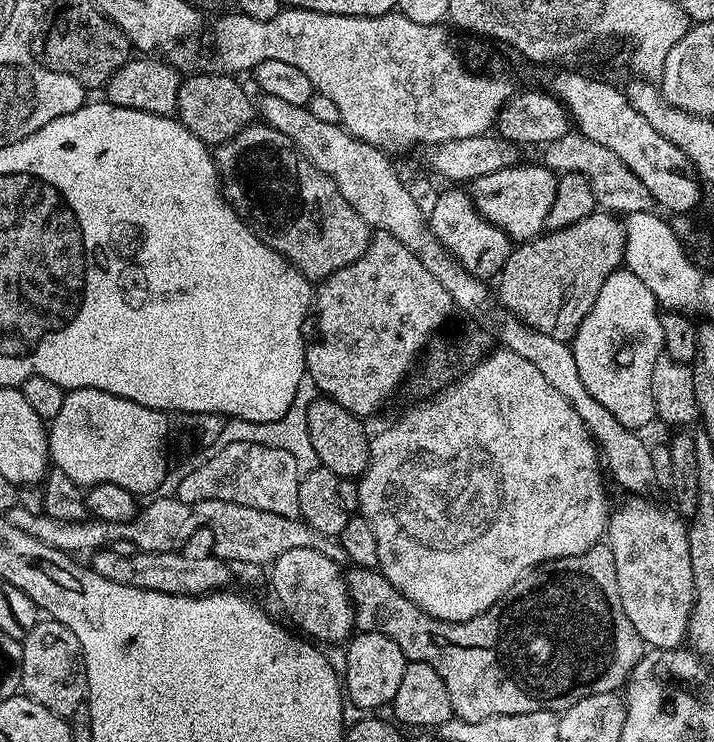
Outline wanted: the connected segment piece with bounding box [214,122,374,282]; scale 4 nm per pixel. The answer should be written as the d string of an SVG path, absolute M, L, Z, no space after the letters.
M253 122L244 125L234 138L215 145L214 159L224 199L247 222L258 239L287 258L309 282L319 282L342 270L342 266L348 266L368 249L374 235L370 225L361 218L358 210L354 210L354 206L350 206L350 202L346 202L346 198L342 198L335 182L315 168L292 141L269 124Z

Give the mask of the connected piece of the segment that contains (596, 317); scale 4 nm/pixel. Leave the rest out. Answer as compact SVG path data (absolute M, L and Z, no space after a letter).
M621 270L606 278L590 314L582 318L582 326L578 326L570 341L586 390L590 390L622 426L633 430L644 430L648 423L656 420L652 375L654 362L658 362L664 350L661 315L654 294L646 290L646 282L632 272Z

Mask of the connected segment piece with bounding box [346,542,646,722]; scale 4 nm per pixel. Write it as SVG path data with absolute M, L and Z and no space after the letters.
M607 543L595 544L590 550L582 554L573 556L563 556L557 560L548 560L545 564L539 564L537 568L531 568L525 576L498 601L490 610L478 614L469 620L462 622L450 622L449 620L439 620L426 610L422 610L406 594L402 594L391 582L385 578L380 571L374 568L349 567L346 572L348 582L348 596L352 600L354 609L354 624L360 632L377 632L386 638L390 638L402 650L402 654L407 660L422 660L434 666L438 670L438 675L442 677L442 682L446 682L446 690L450 690L450 706L452 715L457 720L466 722L482 722L482 718L494 718L498 714L530 714L531 712L554 712L563 713L564 709L571 704L577 704L582 698L593 696L594 694L606 694L623 689L628 682L628 676L634 670L634 666L644 657L646 645L644 639L630 626L630 618L626 618L626 610L622 610L622 598L618 594L618 578L614 570L614 554L608 549Z

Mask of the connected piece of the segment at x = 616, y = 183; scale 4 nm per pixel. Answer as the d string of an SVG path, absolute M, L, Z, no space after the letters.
M569 130L565 136L554 142L543 145L542 163L557 174L577 172L590 182L590 190L596 192L596 203L601 209L613 214L629 212L647 212L653 207L654 201L649 190L642 184L634 171L630 170L612 150L591 141L577 130Z

